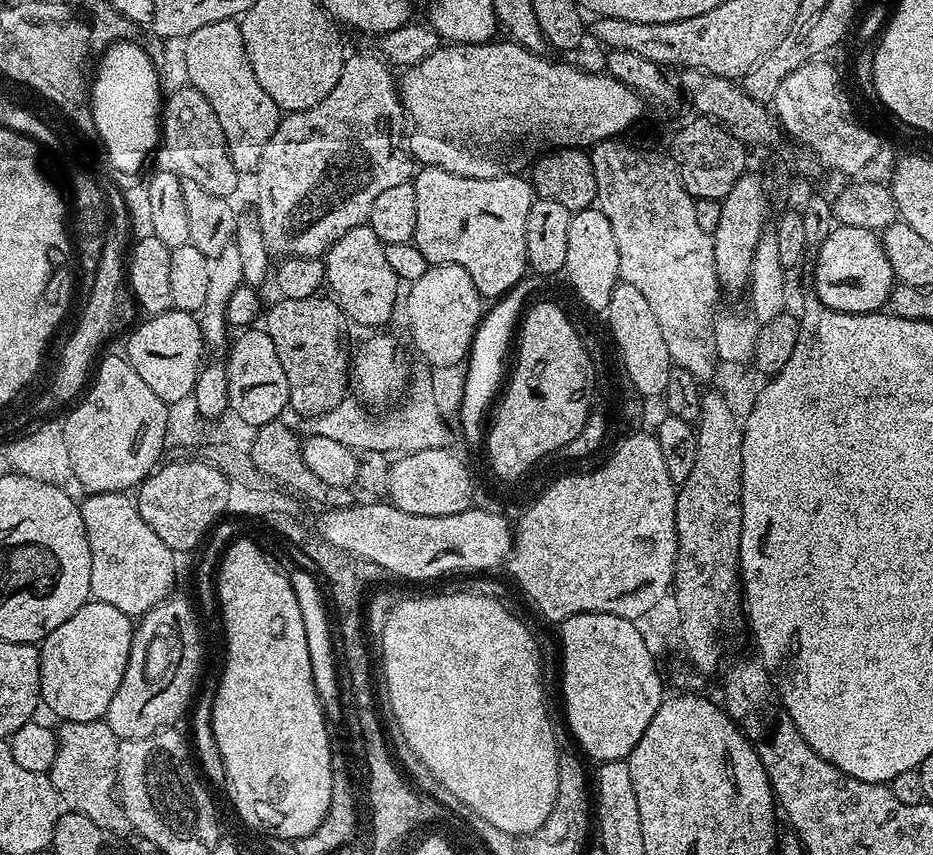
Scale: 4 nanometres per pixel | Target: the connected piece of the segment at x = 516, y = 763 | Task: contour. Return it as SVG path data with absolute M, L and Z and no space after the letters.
M440 592L437 600L404 600L392 609L392 615L386 618L382 625L384 632L384 688L388 691L388 704L392 707L392 716L404 735L403 743L412 745L414 754L422 758L422 762L440 779L441 784L447 784L450 794L460 799L460 804L468 812L487 816L498 830L523 834L533 832L556 801L558 778L560 777L561 753L556 752L556 732L552 729L552 720L548 717L548 708L544 705L544 684L540 681L540 648L532 637L532 632L507 608L499 604L492 596L483 596L480 592Z

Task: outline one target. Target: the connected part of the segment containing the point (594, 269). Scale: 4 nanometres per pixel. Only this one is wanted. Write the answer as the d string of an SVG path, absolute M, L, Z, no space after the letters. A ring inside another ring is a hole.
M599 207L584 208L580 212L573 212L570 222L570 234L566 238L566 262L564 272L576 291L576 296L588 308L607 309L610 294L614 294L616 285L621 283L620 267L618 266L618 242L614 242L614 230L610 230L610 218L600 212Z

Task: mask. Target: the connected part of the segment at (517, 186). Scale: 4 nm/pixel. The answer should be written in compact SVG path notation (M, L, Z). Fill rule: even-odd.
M421 167L414 176L414 194L416 195L416 229L414 230L414 243L422 254L426 254L429 265L453 264L462 266L470 278L474 278L474 286L479 290L481 297L499 298L505 296L513 286L523 280L529 271L528 255L526 254L526 214L530 214L530 206L534 199L534 189L531 179L520 177L520 174L509 174L506 176L495 176L494 178L466 178L458 174L450 174L441 168Z

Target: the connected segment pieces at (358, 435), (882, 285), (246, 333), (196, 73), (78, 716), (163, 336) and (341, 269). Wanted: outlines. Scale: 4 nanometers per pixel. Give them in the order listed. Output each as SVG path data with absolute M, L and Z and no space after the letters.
M420 376L415 380L416 377L407 385L406 395L403 399L392 406L397 406L397 408L389 407L387 409L389 412L385 416L375 416L374 413L367 412L367 410L372 410L365 407L359 399L344 399L338 406L334 406L334 410L315 417L315 435L331 438L334 442L342 442L342 446L351 448L357 453L403 454L431 448L448 448L450 444L448 442L448 424L444 421L443 414L440 413L436 392L426 377Z
M862 226L833 227L832 232L819 244L817 256L812 268L812 288L816 291L815 299L835 312L862 314L878 312L887 305L888 295L894 283L890 258L886 258L886 250L880 245L880 236L870 230L862 230Z
M252 326L241 331L236 341L231 341L227 349L228 365L228 407L231 415L236 415L244 424L252 424L253 429L269 424L271 420L281 419L288 408L288 387L282 362L278 362L278 350L270 342L263 327Z
M236 20L210 22L210 26L194 30L194 34L187 36L183 44L187 83L200 91L210 106L214 106L214 114L218 114L218 122L222 122L222 134L236 171L241 174L255 173L262 150L266 150L266 142L270 142L276 132L282 113L274 98L258 86L254 70L250 70L250 58L246 58L239 23Z
M89 602L75 612L58 630L54 630L39 645L40 650L40 698L43 707L49 708L60 722L94 722L104 720L110 710L110 701L118 690L118 682L122 682L122 674L126 670L126 662L130 658L133 617L122 614L122 610L114 610L114 606L106 606L99 602Z
M169 310L140 322L127 333L128 363L134 366L138 378L142 378L142 382L146 382L146 386L150 386L150 390L154 390L165 404L175 406L179 400L187 396L189 399L196 391L196 377L202 367L200 354L206 350L199 319L191 312Z
M367 223L354 226L354 230L346 230L338 242L334 242L324 253L324 279L331 295L341 312L349 321L361 324L368 330L376 330L392 316L396 308L396 295L401 295L402 282L388 265L384 243L374 234Z

